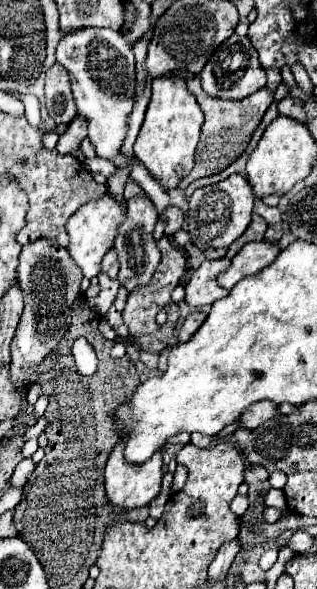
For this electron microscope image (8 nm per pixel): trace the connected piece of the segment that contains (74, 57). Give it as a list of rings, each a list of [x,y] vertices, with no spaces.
[[[89,27],[89,29],[75,29],[73,33],[65,33],[59,39],[55,55],[57,55],[57,63],[61,63],[69,73],[73,99],[77,105],[77,115],[81,115],[89,121],[89,139],[97,151],[97,155],[103,159],[117,157],[121,141],[125,139],[127,115],[131,113],[133,95],[135,95],[135,57],[133,57],[131,47],[125,43],[125,39],[119,31]]]

